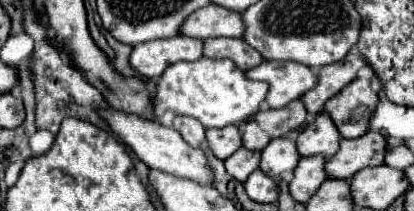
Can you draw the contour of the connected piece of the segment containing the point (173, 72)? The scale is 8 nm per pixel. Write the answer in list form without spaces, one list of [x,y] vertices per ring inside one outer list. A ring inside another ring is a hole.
[[[199,58],[195,62],[177,62],[169,66],[157,82],[153,116],[161,118],[165,110],[171,110],[175,116],[197,118],[205,128],[225,128],[253,116],[261,108],[267,90],[265,82],[247,82],[245,74],[225,60]]]

